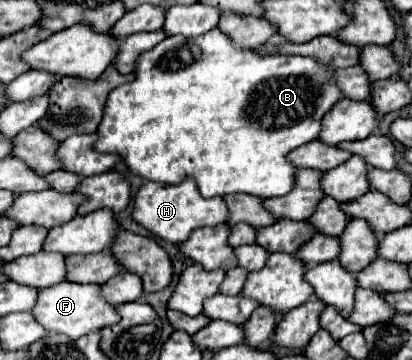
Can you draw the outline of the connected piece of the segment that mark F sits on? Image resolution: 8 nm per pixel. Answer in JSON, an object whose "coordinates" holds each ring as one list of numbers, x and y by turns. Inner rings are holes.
{"coordinates":[[68,281,38,291,32,317,36,317,36,323,44,325,48,333,62,333,72,339,78,339,82,335,88,335,92,331,98,331,106,325,114,325,116,321,120,321,116,309,100,297,100,285,82,285]]}

